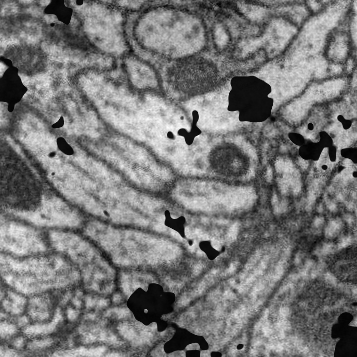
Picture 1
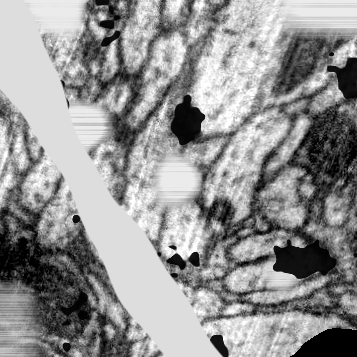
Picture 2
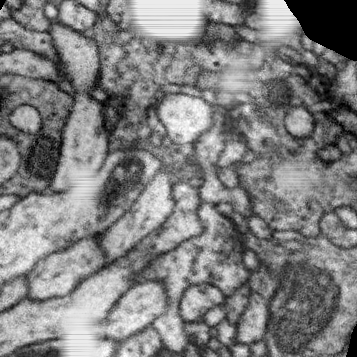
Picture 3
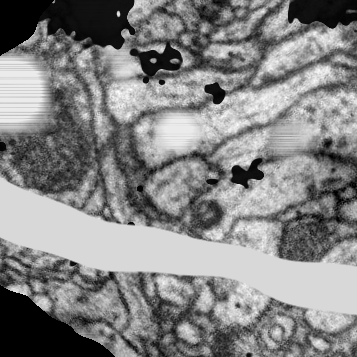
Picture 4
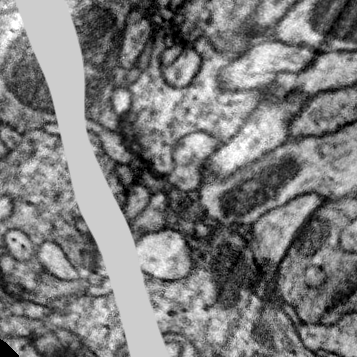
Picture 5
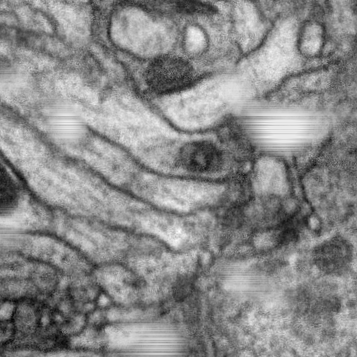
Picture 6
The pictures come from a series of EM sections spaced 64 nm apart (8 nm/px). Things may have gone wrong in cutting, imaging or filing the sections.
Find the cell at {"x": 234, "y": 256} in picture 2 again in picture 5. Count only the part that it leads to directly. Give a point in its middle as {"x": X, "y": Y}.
{"x": 163, "y": 256}

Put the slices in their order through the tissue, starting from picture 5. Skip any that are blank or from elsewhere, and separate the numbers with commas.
5, 3, 6, 1, 4, 2

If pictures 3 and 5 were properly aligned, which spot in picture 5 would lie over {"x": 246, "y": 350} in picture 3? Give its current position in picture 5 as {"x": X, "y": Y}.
{"x": 143, "y": 15}

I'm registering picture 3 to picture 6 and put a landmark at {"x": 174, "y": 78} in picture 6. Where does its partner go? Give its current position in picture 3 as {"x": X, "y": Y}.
{"x": 48, "y": 153}

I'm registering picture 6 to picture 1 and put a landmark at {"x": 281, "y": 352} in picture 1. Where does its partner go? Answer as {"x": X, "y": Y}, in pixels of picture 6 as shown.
{"x": 269, "y": 347}

